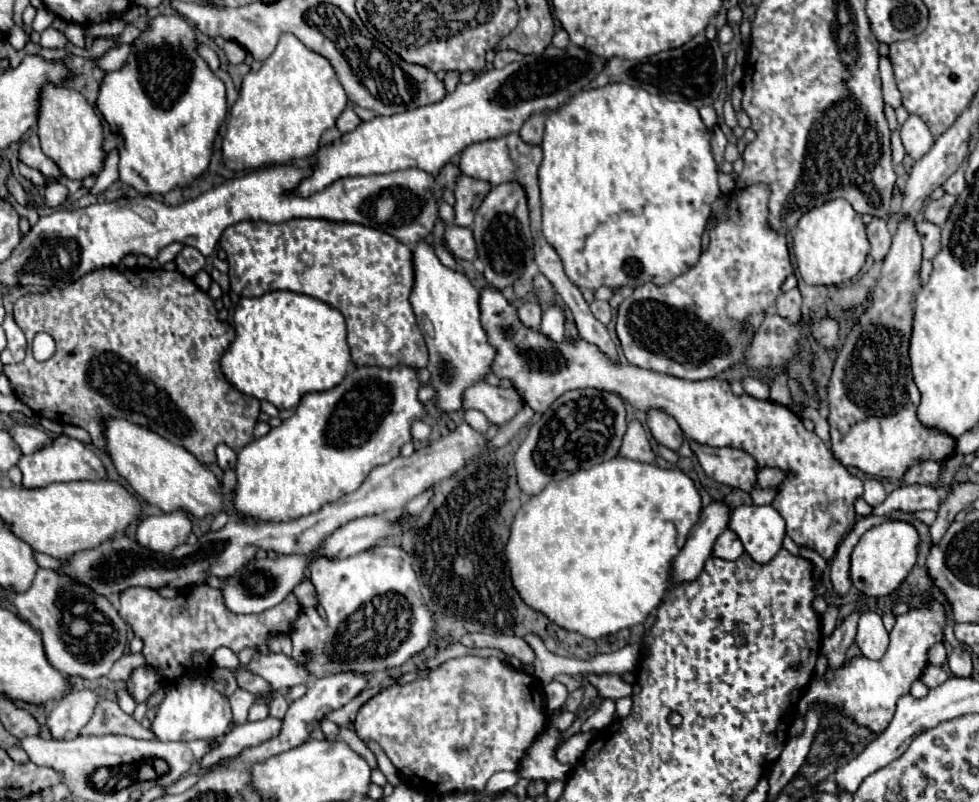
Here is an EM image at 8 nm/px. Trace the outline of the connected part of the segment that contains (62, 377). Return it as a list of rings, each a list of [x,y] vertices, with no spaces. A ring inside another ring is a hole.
[[[104,266],[104,268],[98,268],[90,274],[86,274],[84,278],[76,280],[74,284],[66,286],[64,290],[60,288],[52,288],[52,290],[46,290],[46,292],[32,292],[32,294],[26,294],[26,296],[20,296],[14,304],[14,320],[16,324],[24,330],[26,338],[28,338],[28,350],[26,350],[26,358],[18,364],[10,364],[10,366],[4,366],[4,374],[6,378],[12,382],[12,388],[14,388],[14,394],[20,402],[24,402],[36,416],[40,418],[48,418],[48,420],[54,420],[58,424],[72,424],[72,426],[80,426],[84,428],[90,436],[92,436],[92,444],[102,450],[104,454],[108,454],[106,450],[106,438],[104,438],[104,422],[106,418],[122,418],[122,420],[128,420],[128,422],[134,422],[138,426],[144,426],[156,434],[160,434],[162,438],[166,438],[168,442],[172,444],[178,444],[182,448],[186,448],[190,454],[196,456],[196,460],[200,464],[212,464],[216,462],[216,446],[218,444],[228,444],[230,448],[234,448],[236,452],[242,450],[248,442],[254,440],[252,436],[252,430],[258,422],[258,414],[260,414],[260,400],[258,398],[252,398],[252,396],[246,396],[242,394],[240,390],[236,390],[222,374],[220,370],[220,358],[222,354],[228,350],[228,346],[232,344],[234,340],[234,330],[230,324],[226,322],[220,322],[218,320],[218,312],[214,308],[214,302],[212,298],[200,290],[192,278],[184,276],[182,272],[174,270],[152,270],[152,268],[140,268],[140,266],[134,266],[130,270],[120,270],[116,266]],[[38,332],[46,332],[50,334],[54,340],[56,340],[56,354],[46,360],[46,362],[38,362],[34,360],[32,356],[32,348],[30,348],[30,342],[32,338],[38,334]]]

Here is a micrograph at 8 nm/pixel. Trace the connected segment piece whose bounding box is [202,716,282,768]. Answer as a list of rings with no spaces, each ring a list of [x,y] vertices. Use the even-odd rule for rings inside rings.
[[[264,718],[256,722],[246,722],[240,726],[234,726],[222,740],[220,746],[212,748],[204,758],[202,758],[202,768],[216,764],[220,758],[230,758],[236,756],[240,750],[258,746],[270,738],[274,738],[282,728],[282,722],[278,718]]]

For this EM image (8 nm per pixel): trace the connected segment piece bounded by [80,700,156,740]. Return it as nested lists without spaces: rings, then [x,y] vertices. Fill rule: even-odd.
[[[102,700],[96,704],[96,710],[90,722],[80,730],[82,736],[102,736],[102,734],[124,734],[140,740],[156,740],[150,728],[144,728],[132,716],[124,714],[120,706],[112,700]]]

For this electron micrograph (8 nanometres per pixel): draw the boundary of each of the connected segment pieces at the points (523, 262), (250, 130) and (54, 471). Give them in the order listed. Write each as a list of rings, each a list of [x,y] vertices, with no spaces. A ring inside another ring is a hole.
[[[504,182],[488,192],[476,212],[472,232],[478,244],[478,258],[484,264],[486,282],[498,290],[514,284],[514,280],[524,274],[528,262],[534,260],[528,198],[520,182]]]
[[[282,34],[276,50],[264,60],[258,72],[248,72],[242,82],[240,98],[230,110],[226,136],[222,142],[224,162],[232,170],[254,170],[264,164],[286,164],[312,156],[320,148],[322,132],[336,126],[336,118],[344,112],[348,96],[336,78],[334,66],[314,50],[308,50],[294,34]]]
[[[66,434],[58,436],[50,446],[42,450],[22,456],[18,462],[18,468],[24,474],[24,480],[22,480],[24,488],[44,488],[54,482],[72,482],[72,480],[104,480],[106,476],[106,470],[100,458],[88,446],[84,446],[82,442]]]

